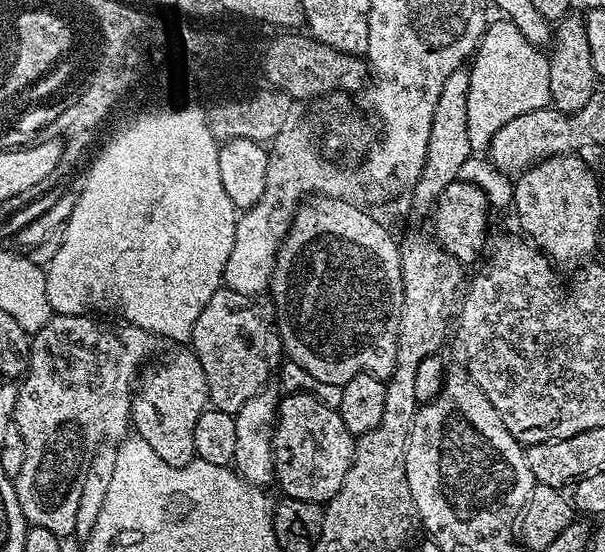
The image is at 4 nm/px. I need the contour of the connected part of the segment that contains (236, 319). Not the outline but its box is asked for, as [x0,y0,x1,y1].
[189,289,284,416]

